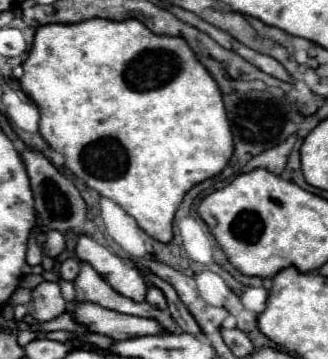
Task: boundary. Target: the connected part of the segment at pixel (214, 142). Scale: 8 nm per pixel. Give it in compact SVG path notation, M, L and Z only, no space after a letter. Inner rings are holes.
M90 19L84 23L74 23L74 25L42 25L34 35L34 45L28 53L28 59L22 63L22 69L24 69L24 75L20 79L20 87L40 109L40 133L54 151L58 151L66 157L64 165L78 179L82 179L88 187L96 189L102 197L108 197L114 203L118 203L128 215L132 215L136 219L138 227L144 229L152 239L170 243L174 213L176 213L178 205L182 203L184 195L196 183L218 175L226 167L226 163L230 161L230 157L234 153L230 123L226 117L220 89L218 89L216 81L210 77L210 73L204 69L204 65L200 65L200 61L194 57L188 43L182 37L154 35L136 19L118 21L118 23L106 21L106 19Z

